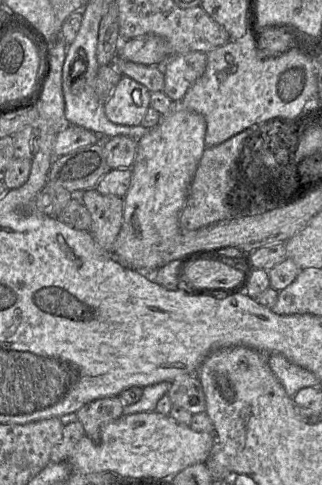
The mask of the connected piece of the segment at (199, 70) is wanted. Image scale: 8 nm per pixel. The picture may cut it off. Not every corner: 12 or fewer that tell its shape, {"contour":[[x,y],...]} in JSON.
{"contour":[[170,55],[162,65],[164,93],[179,103],[206,68],[207,55]]}

